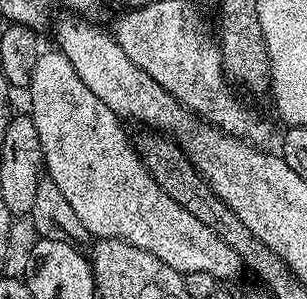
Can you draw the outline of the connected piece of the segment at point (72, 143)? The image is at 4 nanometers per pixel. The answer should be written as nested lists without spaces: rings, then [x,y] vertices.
[[[57,48],[47,49],[38,57],[36,68],[32,68],[32,80],[28,87],[28,93],[30,93],[30,110],[28,110],[28,114],[36,124],[36,132],[40,132],[40,148],[42,149],[45,173],[56,184],[56,188],[60,188],[60,192],[64,192],[68,204],[72,204],[72,209],[76,211],[76,217],[80,219],[80,224],[84,224],[87,235],[98,240],[119,238],[121,241],[135,245],[136,248],[142,248],[144,251],[150,252],[157,259],[168,264],[169,268],[174,269],[183,276],[192,272],[208,272],[208,276],[212,276],[216,280],[222,280],[222,278],[234,278],[238,273],[243,273],[244,267],[240,256],[236,252],[232,252],[232,248],[228,248],[228,244],[224,244],[224,240],[220,240],[220,236],[216,236],[216,232],[212,232],[212,228],[200,224],[200,220],[196,220],[196,216],[192,216],[192,212],[188,212],[188,208],[180,208],[180,204],[176,204],[176,200],[172,200],[172,196],[165,194],[160,188],[160,184],[156,184],[156,180],[152,180],[152,176],[146,171],[141,158],[138,157],[137,152],[134,150],[134,143],[128,137],[128,134],[126,138],[126,130],[122,127],[125,125],[120,121],[118,115],[112,112],[112,108],[108,108],[108,104],[101,102],[84,84],[84,80],[80,80],[80,76],[76,76],[76,68],[72,68],[72,64],[68,64],[68,56],[64,56],[61,50]]]

